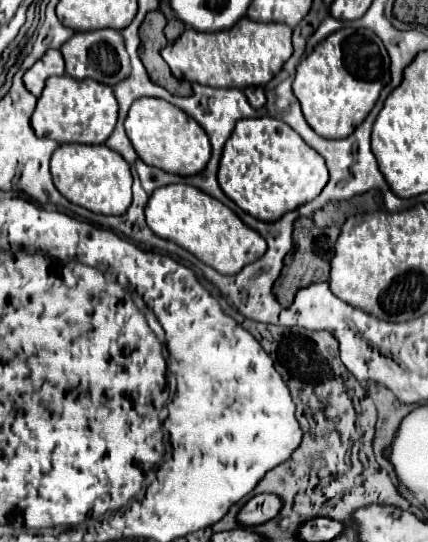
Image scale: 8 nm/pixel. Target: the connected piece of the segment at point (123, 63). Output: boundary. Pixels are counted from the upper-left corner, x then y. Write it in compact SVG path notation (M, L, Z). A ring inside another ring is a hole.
M97 29L97 31L87 31L87 33L75 33L69 41L63 43L61 55L65 59L65 73L75 79L91 77L95 81L115 87L131 71L129 55L125 53L123 39L119 35L119 31L115 31L115 29Z

